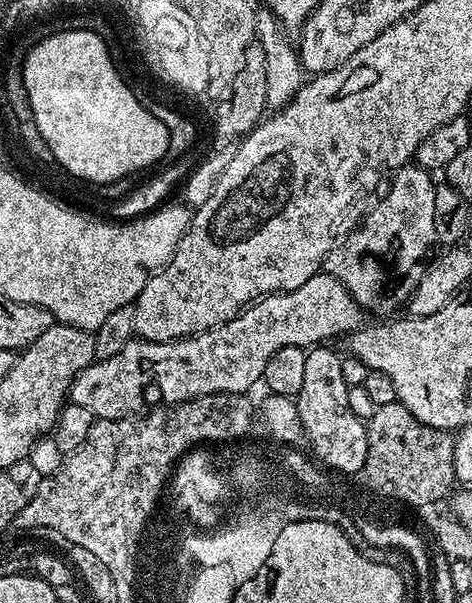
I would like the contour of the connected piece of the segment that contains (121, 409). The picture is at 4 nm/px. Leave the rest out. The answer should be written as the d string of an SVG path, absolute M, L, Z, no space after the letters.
M327 272L316 273L303 287L295 287L286 293L270 293L260 301L241 310L237 316L232 317L214 329L202 333L194 333L191 337L180 337L178 341L142 341L134 339L128 341L119 351L110 357L94 360L79 375L74 377L73 385L69 388L68 400L79 407L87 407L93 418L99 421L120 421L136 414L141 400L145 397L145 388L154 385L161 392L162 402L176 403L179 401L193 401L203 395L216 393L248 394L253 384L260 382L265 375L267 359L279 351L279 347L317 347L322 343L329 343L332 337L354 333L362 328L363 310L359 303L355 303L353 296Z

